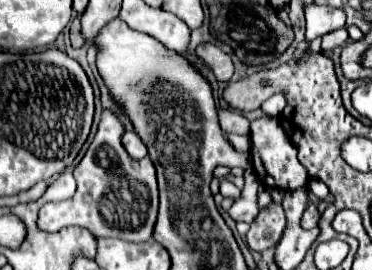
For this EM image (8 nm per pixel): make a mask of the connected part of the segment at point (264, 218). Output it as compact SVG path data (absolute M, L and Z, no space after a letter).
M272 204L268 206L268 210L260 210L258 218L252 222L246 234L248 248L258 254L262 254L268 248L274 248L282 238L284 226L286 226L286 216L280 204Z

